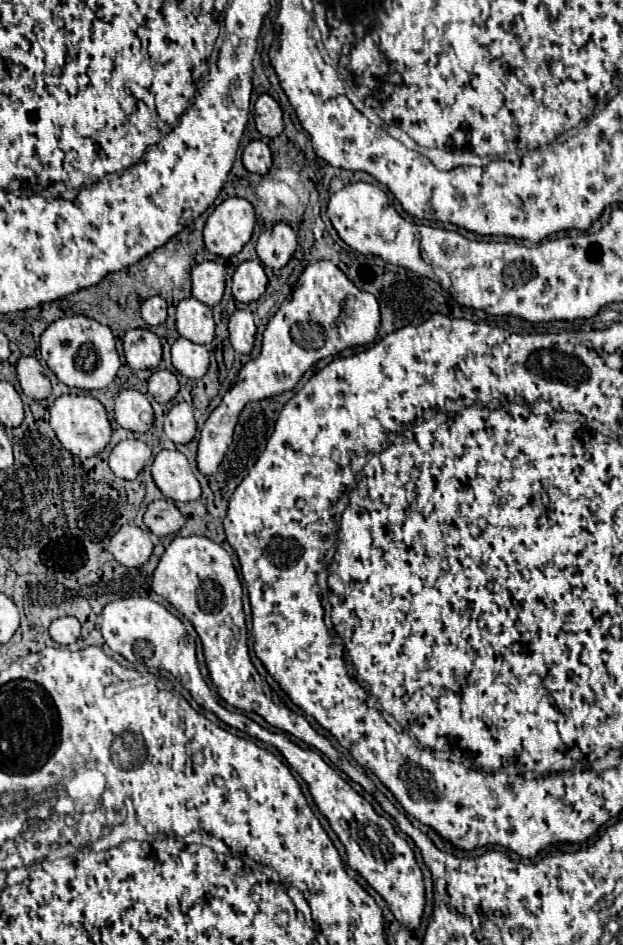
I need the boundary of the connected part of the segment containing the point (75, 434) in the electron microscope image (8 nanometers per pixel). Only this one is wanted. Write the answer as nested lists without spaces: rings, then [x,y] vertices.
[[[67,393],[53,401],[51,409],[51,427],[57,433],[61,445],[79,457],[91,457],[103,449],[111,439],[111,425],[107,419],[105,407],[91,395]]]

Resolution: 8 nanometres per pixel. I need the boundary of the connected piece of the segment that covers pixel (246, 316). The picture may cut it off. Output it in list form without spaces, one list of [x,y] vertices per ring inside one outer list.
[[[237,309],[229,319],[229,339],[237,353],[251,353],[255,341],[255,323],[251,311]]]

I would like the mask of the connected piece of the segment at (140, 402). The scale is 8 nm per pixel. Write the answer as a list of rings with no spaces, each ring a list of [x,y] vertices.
[[[125,389],[115,399],[115,421],[123,429],[145,433],[153,423],[153,407],[137,389]]]

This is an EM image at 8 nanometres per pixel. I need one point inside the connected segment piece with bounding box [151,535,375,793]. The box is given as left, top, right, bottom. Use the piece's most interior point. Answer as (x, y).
(195, 575)

